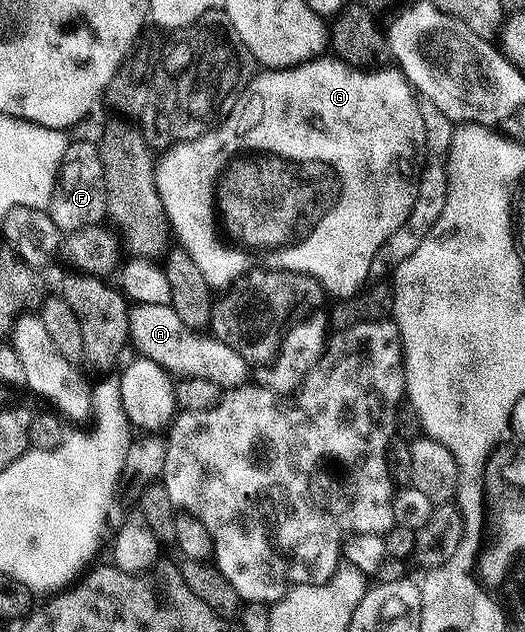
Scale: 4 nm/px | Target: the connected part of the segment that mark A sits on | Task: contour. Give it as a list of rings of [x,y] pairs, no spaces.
[[[169,304],[133,305],[128,314],[128,339],[141,357],[152,359],[173,377],[206,378],[206,382],[214,382],[221,390],[240,388],[249,383],[250,365],[244,361],[242,354],[238,354],[238,350],[230,350],[230,346],[214,334],[188,328]]]

